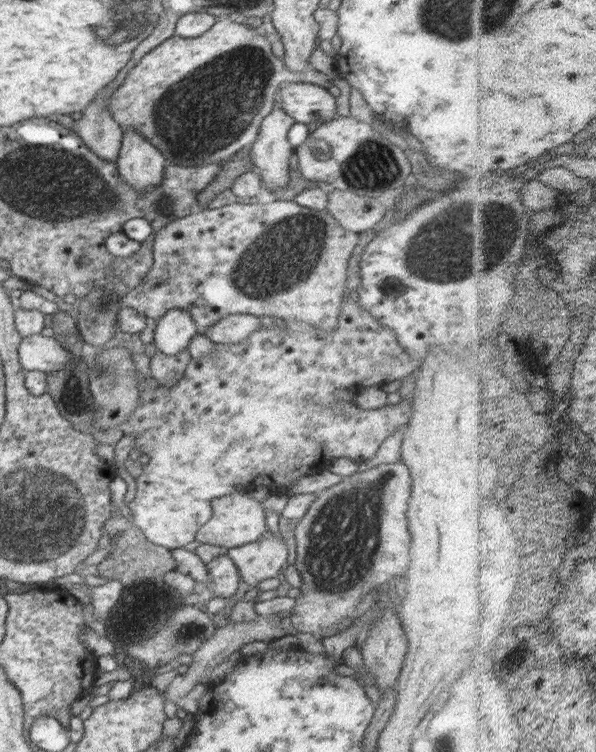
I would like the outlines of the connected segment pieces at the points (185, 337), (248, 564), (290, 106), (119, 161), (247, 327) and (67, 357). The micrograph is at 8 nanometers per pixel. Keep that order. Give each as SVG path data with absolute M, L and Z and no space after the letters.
M173 308L156 321L154 343L166 356L176 356L187 350L192 338L198 335L195 322L185 310Z
M267 530L256 542L229 548L227 555L235 562L244 582L256 587L267 578L283 572L288 558L288 546L284 537Z
M286 83L278 89L278 99L274 105L280 105L295 122L300 124L320 125L338 116L336 98L328 89L311 83Z
M135 130L124 131L119 157L115 160L119 175L137 191L154 190L164 180L167 158L156 146Z
M229 314L206 328L202 336L216 344L238 345L246 341L250 334L258 331L260 328L262 328L261 321L257 316Z
M49 331L22 338L18 348L20 365L26 372L38 370L44 374L70 368L73 357L64 347Z

